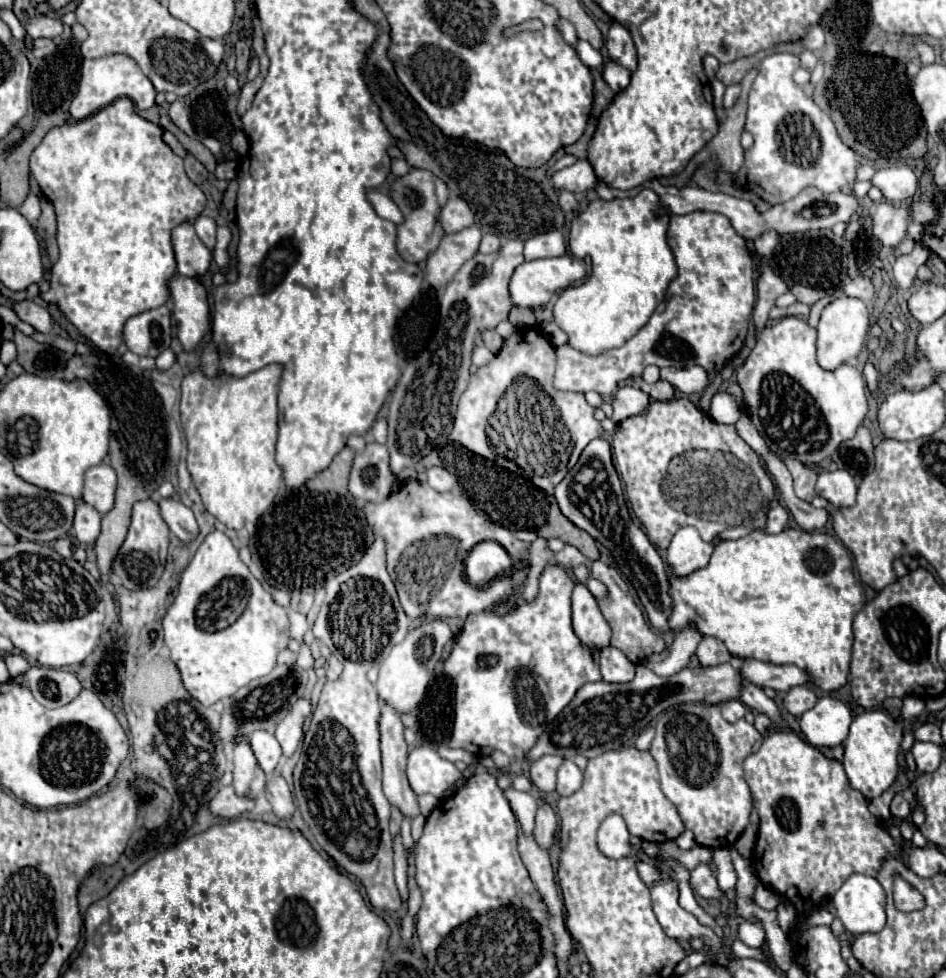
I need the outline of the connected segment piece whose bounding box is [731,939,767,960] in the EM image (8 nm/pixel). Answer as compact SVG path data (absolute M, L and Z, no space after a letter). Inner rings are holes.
M738 939L733 940L731 950L733 950L733 954L735 954L737 958L759 958L759 960L767 960L767 956L765 956L765 952L763 952L761 948L749 948L749 946L745 946L745 944Z

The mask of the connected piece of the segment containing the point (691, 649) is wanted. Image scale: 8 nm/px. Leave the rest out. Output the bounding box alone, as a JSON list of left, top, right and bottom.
[645,626,701,676]

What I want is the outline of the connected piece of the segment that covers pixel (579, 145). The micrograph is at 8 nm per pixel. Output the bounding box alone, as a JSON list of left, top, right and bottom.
[565,122,595,158]

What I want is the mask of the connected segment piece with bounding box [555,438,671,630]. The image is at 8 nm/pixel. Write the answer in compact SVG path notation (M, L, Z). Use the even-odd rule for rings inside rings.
M595 438L587 444L583 454L579 456L579 462L557 484L555 500L565 518L569 518L577 528L585 530L613 554L619 572L631 582L641 604L645 606L651 626L657 630L669 630L667 616L671 614L671 596L667 566L663 564L645 532L635 526L629 516L621 480L611 462L611 446L605 438Z

